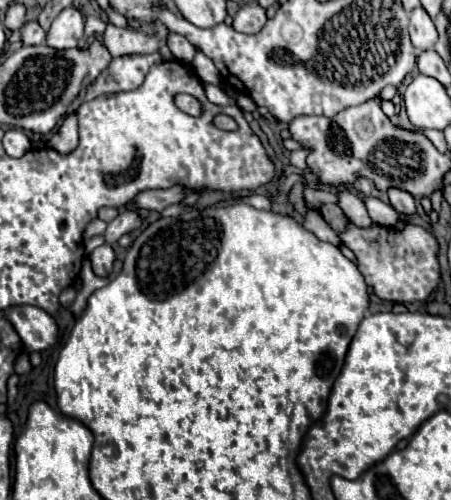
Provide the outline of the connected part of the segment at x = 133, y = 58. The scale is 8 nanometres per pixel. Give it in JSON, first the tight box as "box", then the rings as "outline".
{"box":[85,52,161,100],"outline":[[[161,52],[153,54],[127,54],[111,58],[111,64],[89,84],[85,100],[93,100],[111,90],[135,90],[143,84],[145,74],[155,62],[161,62]]]}

